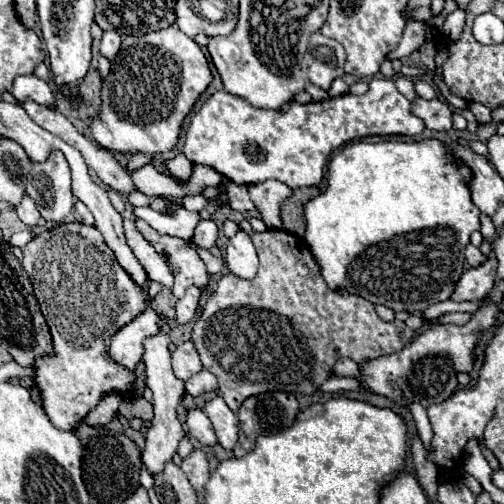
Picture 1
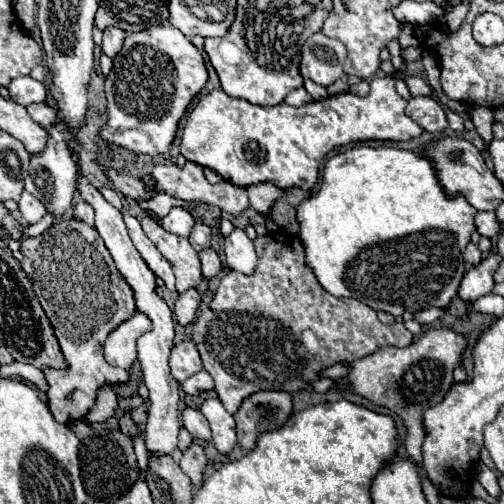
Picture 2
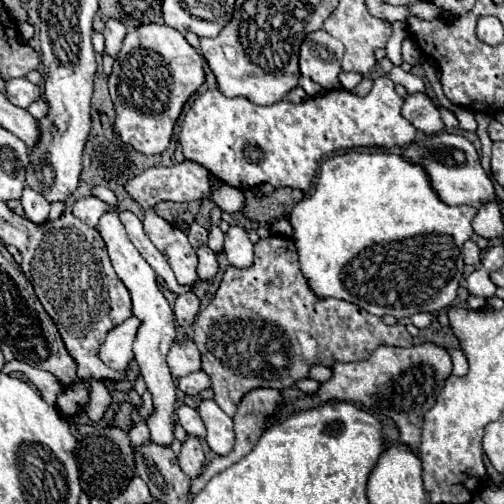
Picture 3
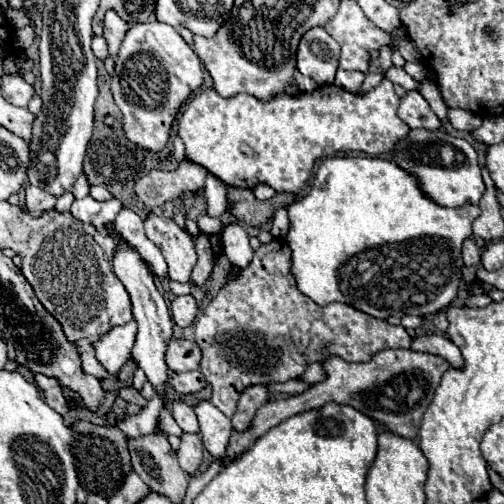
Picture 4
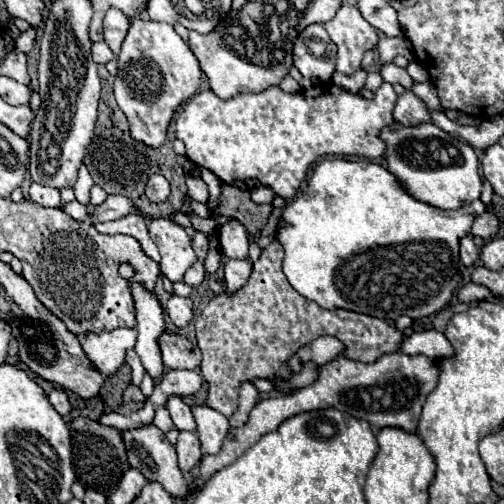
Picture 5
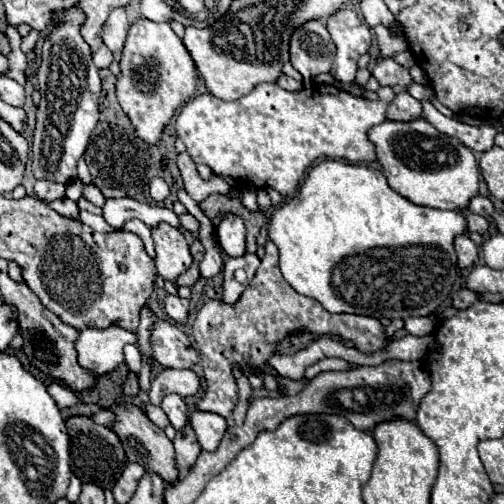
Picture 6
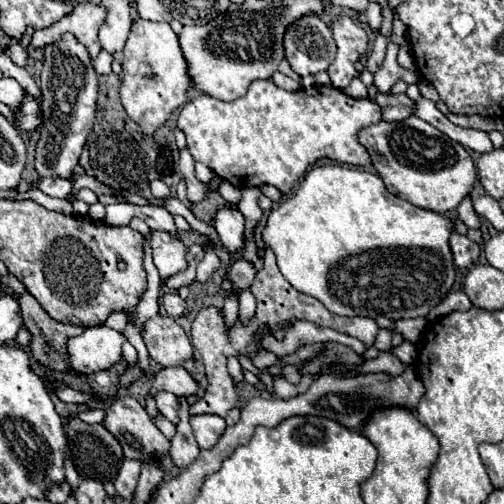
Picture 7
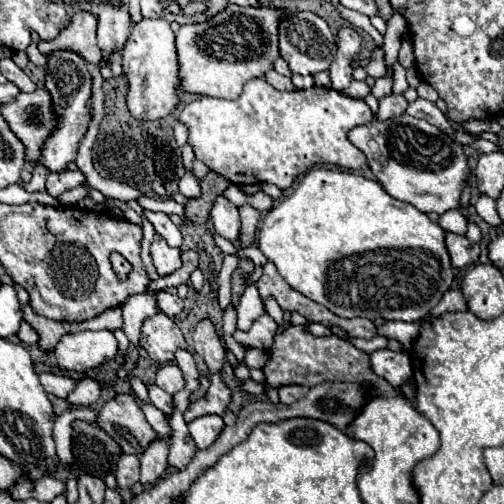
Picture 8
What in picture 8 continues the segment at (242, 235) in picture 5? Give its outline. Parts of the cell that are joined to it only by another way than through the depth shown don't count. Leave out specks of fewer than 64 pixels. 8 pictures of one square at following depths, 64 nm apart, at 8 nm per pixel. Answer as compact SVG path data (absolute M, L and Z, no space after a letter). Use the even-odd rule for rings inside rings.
M222 194L216 196L210 218L212 218L216 234L220 234L226 240L238 244L238 238L240 238L240 212L226 196L222 196Z

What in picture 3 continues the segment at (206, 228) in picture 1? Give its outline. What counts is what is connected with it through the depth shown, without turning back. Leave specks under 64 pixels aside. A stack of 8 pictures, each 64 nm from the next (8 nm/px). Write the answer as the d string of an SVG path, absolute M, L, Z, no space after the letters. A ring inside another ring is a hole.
M192 222L192 224L188 226L188 238L190 238L190 244L192 244L194 248L198 248L200 244L206 244L206 240L208 240L208 230L206 230L204 226Z

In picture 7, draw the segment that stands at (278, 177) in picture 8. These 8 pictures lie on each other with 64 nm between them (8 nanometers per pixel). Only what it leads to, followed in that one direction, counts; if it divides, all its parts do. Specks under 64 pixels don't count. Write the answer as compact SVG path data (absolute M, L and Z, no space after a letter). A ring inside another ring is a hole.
M254 80L248 92L232 102L200 94L182 106L176 122L186 134L194 160L206 164L222 180L238 188L272 184L288 194L308 166L320 158L358 168L368 166L370 156L358 144L356 132L380 120L378 104L350 98L332 86L320 86L314 94L308 94L304 90L286 92L270 80Z

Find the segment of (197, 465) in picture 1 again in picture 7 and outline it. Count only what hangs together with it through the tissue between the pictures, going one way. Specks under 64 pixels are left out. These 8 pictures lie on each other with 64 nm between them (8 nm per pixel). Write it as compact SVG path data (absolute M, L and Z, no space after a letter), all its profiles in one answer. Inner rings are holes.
M178 396L178 424L176 424L176 436L170 440L170 458L178 468L186 468L188 464L192 464L192 460L196 460L200 448L194 440L192 428L188 424L188 402L184 396Z

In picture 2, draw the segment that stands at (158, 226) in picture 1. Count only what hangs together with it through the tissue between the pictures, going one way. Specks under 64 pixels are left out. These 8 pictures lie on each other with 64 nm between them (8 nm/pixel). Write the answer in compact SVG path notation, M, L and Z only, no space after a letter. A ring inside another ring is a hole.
M172 208L168 216L158 218L158 224L162 224L172 234L188 236L192 226L194 226L194 218L186 210L182 210L182 208Z

